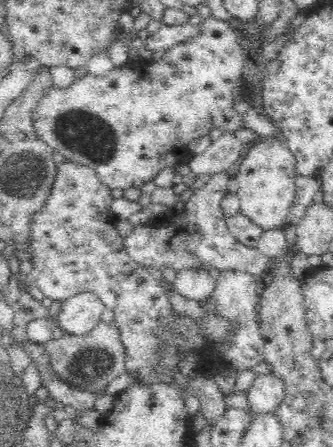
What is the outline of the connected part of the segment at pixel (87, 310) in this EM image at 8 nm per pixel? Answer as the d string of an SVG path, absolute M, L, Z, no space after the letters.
M94 290L81 291L62 301L58 321L72 335L79 336L100 321L104 309L104 302Z

